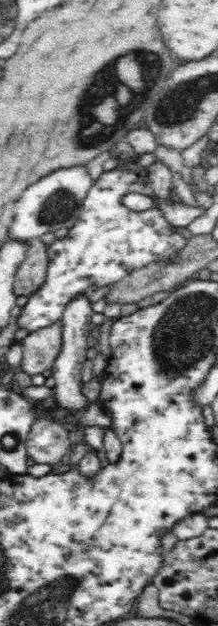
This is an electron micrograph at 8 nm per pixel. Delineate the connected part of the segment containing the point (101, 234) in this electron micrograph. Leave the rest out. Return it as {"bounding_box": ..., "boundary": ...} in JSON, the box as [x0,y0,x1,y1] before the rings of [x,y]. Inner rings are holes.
{"bounding_box":[18,159,187,333],"boundary":[[[135,159],[111,163],[89,188],[83,200],[80,214],[68,234],[56,239],[47,247],[48,264],[46,280],[28,301],[18,316],[18,327],[33,333],[49,327],[62,319],[68,304],[82,295],[92,284],[106,286],[112,282],[120,282],[130,276],[134,270],[149,266],[150,263],[172,260],[182,247],[186,246],[187,238],[176,232],[170,232],[166,217],[161,213],[153,196],[149,178],[146,178],[144,165]],[[128,192],[137,192],[152,197],[152,208],[143,211],[132,211],[126,208],[120,198]]]}

